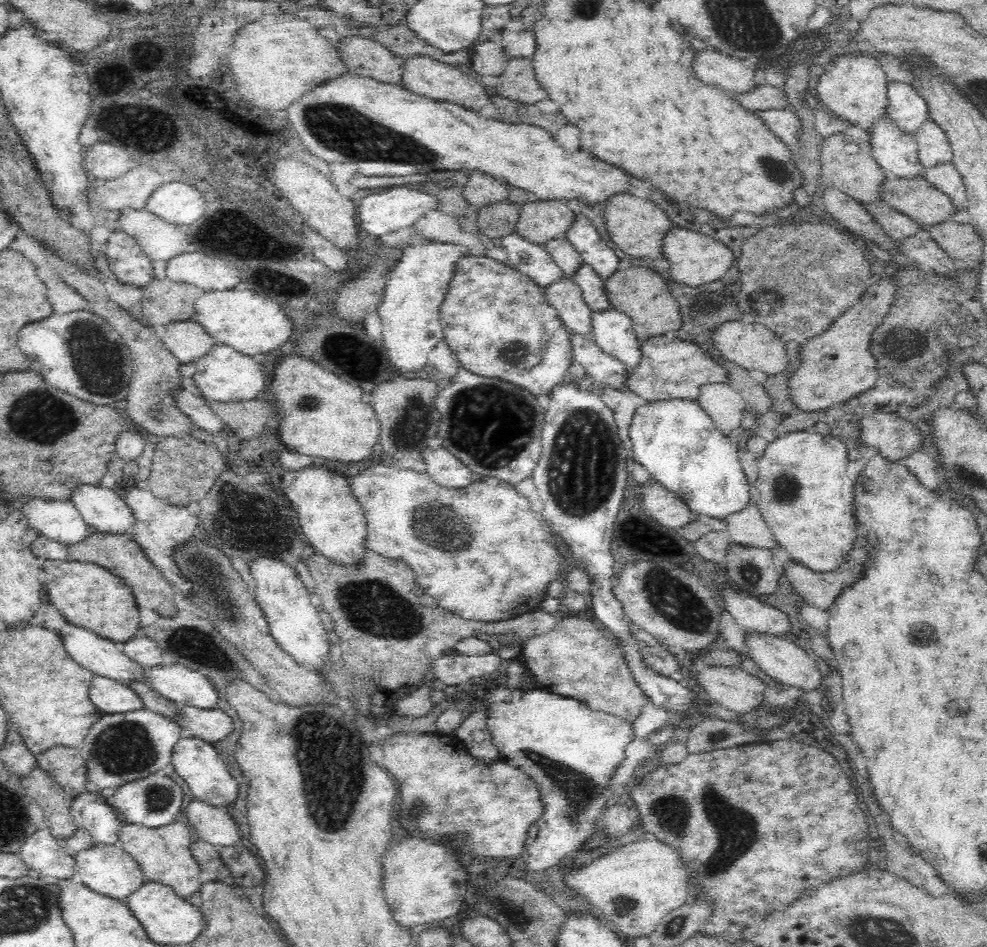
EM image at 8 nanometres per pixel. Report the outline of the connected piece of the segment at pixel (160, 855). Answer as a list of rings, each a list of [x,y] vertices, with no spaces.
[[[176,822],[159,828],[145,828],[141,825],[125,825],[120,830],[119,840],[124,850],[132,855],[142,867],[146,882],[152,881],[172,887],[178,895],[186,897],[199,893],[203,885],[201,868],[192,854],[191,846],[195,839],[188,823]]]

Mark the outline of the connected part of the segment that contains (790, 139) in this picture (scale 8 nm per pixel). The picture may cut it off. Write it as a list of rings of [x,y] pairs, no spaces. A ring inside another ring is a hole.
[[[789,108],[756,111],[767,128],[784,144],[790,146],[800,140],[802,126],[798,115]]]

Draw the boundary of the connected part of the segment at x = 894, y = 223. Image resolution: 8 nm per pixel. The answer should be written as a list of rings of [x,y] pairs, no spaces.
[[[882,204],[866,206],[867,211],[876,217],[876,221],[884,227],[884,231],[897,241],[902,241],[910,236],[918,236],[924,231],[923,226],[908,215],[901,214]]]

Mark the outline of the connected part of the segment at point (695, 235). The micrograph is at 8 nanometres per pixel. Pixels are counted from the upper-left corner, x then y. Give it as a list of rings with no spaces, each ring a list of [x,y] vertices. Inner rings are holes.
[[[672,226],[664,235],[661,256],[669,262],[669,278],[688,286],[702,286],[718,280],[732,264],[730,249],[710,236],[682,227]]]

